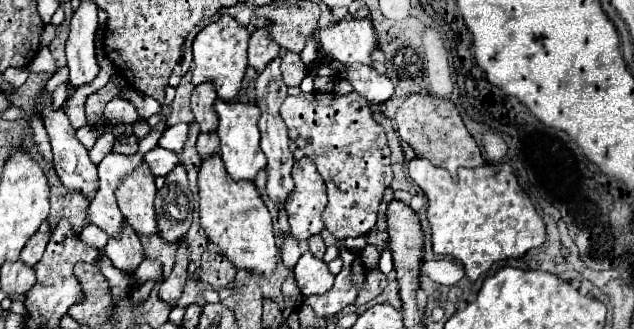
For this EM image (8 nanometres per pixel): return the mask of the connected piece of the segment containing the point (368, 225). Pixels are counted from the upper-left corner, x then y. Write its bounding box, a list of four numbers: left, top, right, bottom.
[280,92,392,238]

